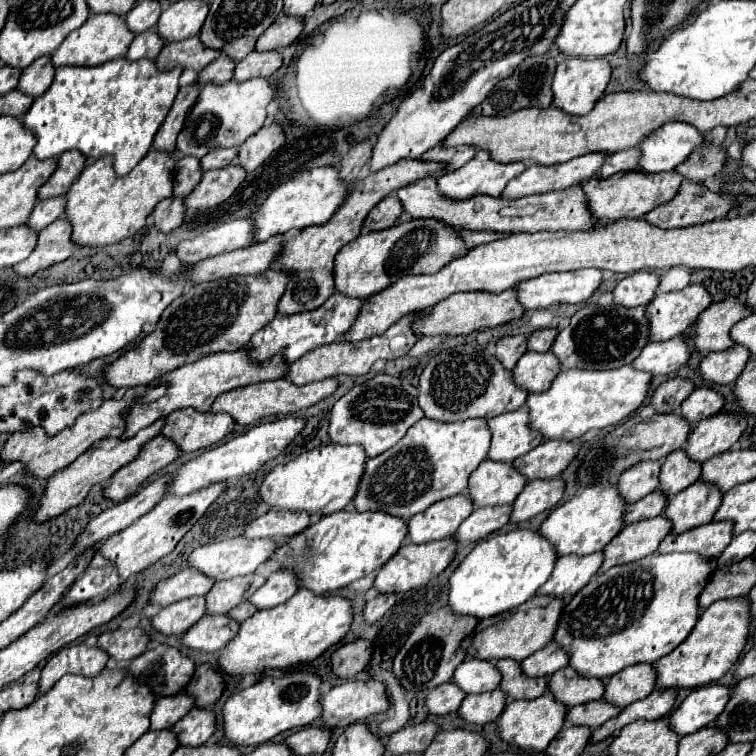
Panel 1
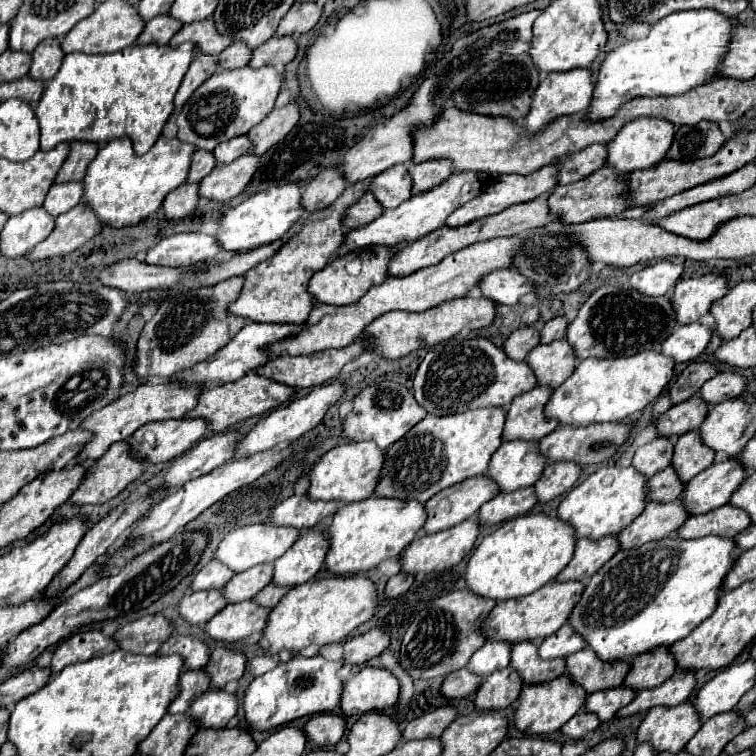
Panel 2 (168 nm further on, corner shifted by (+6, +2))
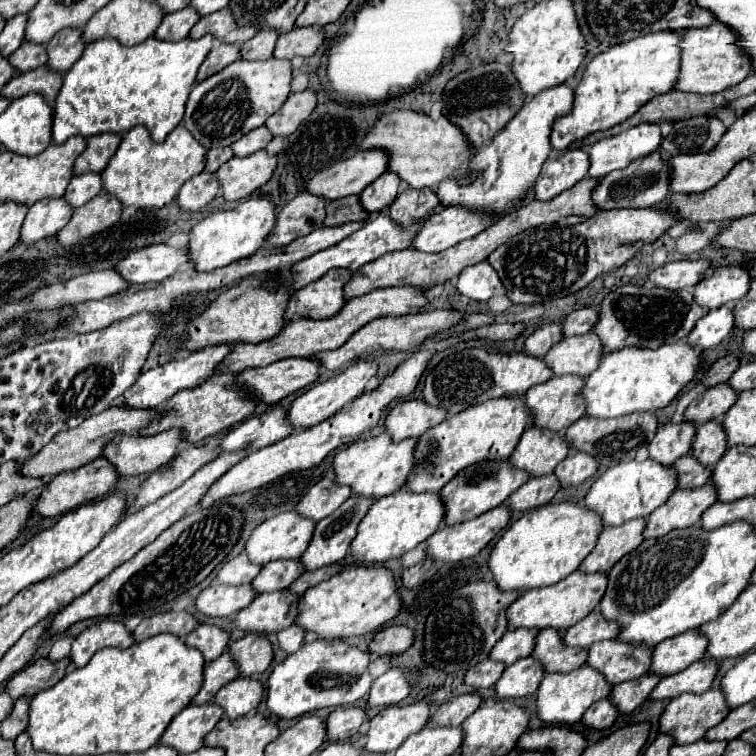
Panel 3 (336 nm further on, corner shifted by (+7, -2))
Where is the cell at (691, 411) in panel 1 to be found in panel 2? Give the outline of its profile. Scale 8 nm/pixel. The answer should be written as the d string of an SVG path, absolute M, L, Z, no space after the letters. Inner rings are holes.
M717 374L713 376L711 380L707 380L701 390L697 392L697 396L713 406L713 404L719 404L719 402L725 402L729 398L735 398L743 392L745 388L745 380L739 376L739 374Z

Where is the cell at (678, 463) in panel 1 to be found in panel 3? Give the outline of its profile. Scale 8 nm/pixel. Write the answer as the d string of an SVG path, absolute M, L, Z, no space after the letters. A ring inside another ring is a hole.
M710 420L698 426L692 454L696 454L700 462L704 462L706 466L714 466L722 458L726 448L728 444L726 444L726 432L722 426L722 420Z

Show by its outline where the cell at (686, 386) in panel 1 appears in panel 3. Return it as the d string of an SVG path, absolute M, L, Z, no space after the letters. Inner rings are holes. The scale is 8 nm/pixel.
M724 356L720 358L704 376L702 384L704 386L716 386L716 384L722 384L722 382L728 382L730 376L736 372L736 368L740 366L740 360L736 356Z

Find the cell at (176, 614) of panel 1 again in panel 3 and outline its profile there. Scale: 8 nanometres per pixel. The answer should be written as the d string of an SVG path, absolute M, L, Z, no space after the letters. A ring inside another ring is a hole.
M214 584L208 586L200 596L196 598L196 608L204 616L232 616L238 610L246 608L258 592L252 588L252 584L240 584L240 586L226 586L226 584Z

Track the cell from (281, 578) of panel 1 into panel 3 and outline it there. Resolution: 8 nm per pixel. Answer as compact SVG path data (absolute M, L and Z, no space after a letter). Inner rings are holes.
M358 494L350 496L334 514L326 516L324 520L320 520L316 524L316 530L314 530L314 538L308 546L308 550L302 554L302 564L306 570L316 570L320 566L326 566L326 564L332 564L332 562L340 562L346 558L348 554L348 544L356 538L356 532L358 532L358 524L360 520L364 518L364 514L370 510L370 506L374 504L376 500L374 498L362 498Z

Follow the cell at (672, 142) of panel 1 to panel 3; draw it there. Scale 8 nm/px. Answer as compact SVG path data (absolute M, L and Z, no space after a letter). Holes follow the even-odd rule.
M638 124L616 136L598 140L590 148L590 170L592 178L602 178L614 170L622 170L632 160L652 154L660 148L662 136L656 124Z

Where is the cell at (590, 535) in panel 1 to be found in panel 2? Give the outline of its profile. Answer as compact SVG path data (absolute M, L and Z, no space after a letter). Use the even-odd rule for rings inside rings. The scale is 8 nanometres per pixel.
M605 466L591 474L585 482L577 484L557 506L557 518L567 522L575 530L575 538L605 538L611 534L619 534L625 526L629 526L645 508L647 494L647 478L637 474L633 466Z

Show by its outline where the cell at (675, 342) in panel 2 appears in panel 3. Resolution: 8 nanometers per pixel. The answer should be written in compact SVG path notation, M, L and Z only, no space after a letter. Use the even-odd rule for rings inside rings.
M724 304L716 310L710 310L704 318L700 318L700 322L692 330L692 334L688 334L686 340L692 346L696 346L696 350L710 350L718 346L732 330L734 330L734 310L732 306Z

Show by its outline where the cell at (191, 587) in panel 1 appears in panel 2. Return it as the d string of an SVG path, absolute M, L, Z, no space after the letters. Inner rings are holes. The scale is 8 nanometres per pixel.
M209 562L207 566L203 566L193 582L191 582L191 590L199 592L199 590L219 590L221 586L225 586L225 582L229 582L229 578L233 578L235 572L229 570L227 566L221 566L221 562Z

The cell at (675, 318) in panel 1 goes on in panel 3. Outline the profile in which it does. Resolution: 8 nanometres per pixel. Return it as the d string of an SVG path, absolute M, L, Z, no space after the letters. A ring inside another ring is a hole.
M742 266L716 268L710 278L694 286L694 298L700 306L712 310L724 304L738 302L750 288L750 272Z

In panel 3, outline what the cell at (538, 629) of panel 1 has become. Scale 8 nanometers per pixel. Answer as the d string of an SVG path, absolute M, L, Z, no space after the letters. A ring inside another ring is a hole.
M576 570L556 584L522 592L522 596L506 610L508 624L510 624L510 628L538 628L538 630L544 630L544 628L562 630L564 628L564 630L568 630L570 626L580 622L584 616L588 616L600 604L606 584L608 584L606 572L584 574L582 570Z

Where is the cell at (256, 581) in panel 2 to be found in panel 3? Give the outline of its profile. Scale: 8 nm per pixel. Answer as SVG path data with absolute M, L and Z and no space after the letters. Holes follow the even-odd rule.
M300 558L292 560L274 560L264 566L264 570L254 578L252 586L258 592L274 592L274 590L284 590L290 586L300 574L304 572L304 566L300 564Z

